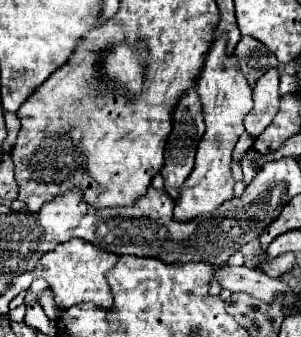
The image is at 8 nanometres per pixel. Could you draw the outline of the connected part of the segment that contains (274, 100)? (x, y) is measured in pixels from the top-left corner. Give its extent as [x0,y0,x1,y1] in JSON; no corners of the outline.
[245,70,279,138]

